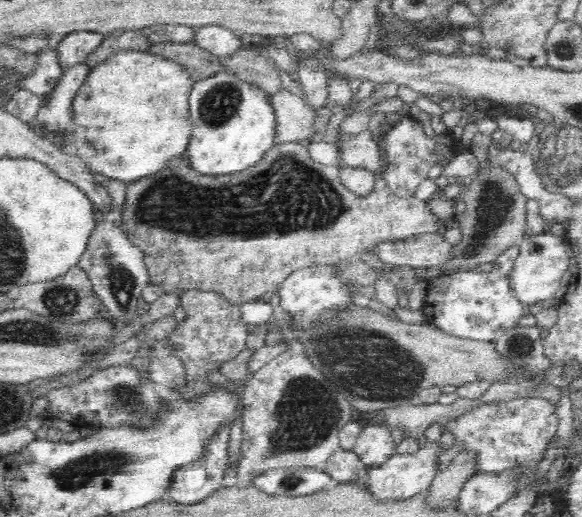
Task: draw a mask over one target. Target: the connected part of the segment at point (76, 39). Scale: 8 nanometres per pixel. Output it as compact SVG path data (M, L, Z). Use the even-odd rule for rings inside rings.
M74 31L66 34L56 47L59 62L63 68L73 67L76 63L83 63L87 57L100 47L105 35L94 31Z

